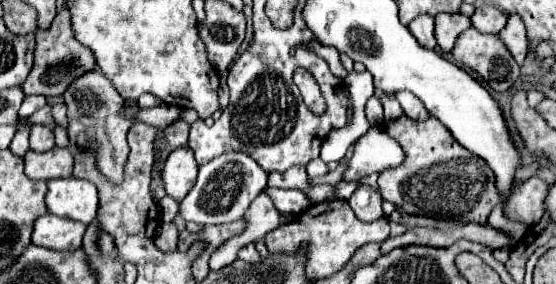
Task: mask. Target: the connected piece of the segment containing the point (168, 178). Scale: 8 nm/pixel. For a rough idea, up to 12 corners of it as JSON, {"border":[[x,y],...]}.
{"border":[[190,147],[172,151],[162,169],[166,193],[180,203],[198,165]]}

